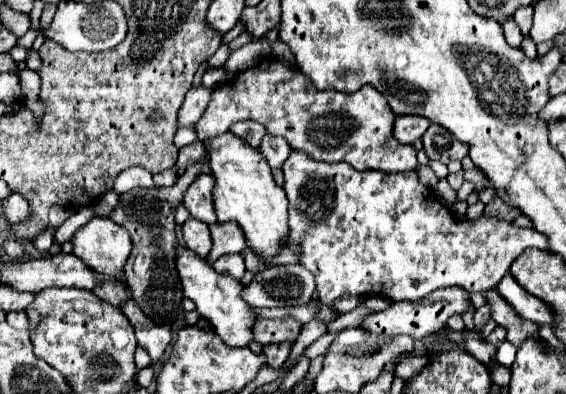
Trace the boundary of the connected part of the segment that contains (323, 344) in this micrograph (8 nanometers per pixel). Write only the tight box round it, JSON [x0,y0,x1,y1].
[303,333,337,360]

